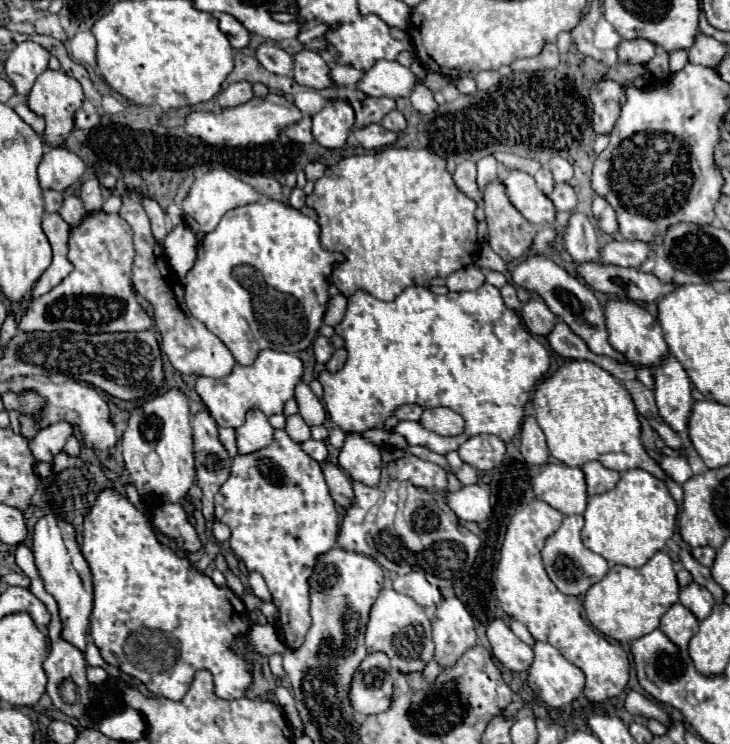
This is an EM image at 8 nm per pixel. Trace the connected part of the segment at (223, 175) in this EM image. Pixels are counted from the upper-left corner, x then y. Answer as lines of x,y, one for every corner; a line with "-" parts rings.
210,169
208,173
204,173
202,177
198,177
194,181
190,195
182,203
182,209
184,209
186,225
192,231
210,233
212,229
216,229
216,225
220,223
220,217
224,217
226,211
236,209
240,205
250,205
250,203
256,203
256,201
260,201
260,193
254,191
254,187
232,177
226,169

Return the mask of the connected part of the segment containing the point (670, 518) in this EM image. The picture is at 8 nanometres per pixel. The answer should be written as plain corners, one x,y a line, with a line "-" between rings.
630,469
622,473
612,491
588,499
582,541
610,565
642,567
654,553
662,551
666,541
676,533
676,515
678,505
664,481
644,469

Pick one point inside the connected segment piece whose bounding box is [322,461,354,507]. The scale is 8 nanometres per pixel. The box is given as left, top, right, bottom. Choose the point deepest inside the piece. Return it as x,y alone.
339,483

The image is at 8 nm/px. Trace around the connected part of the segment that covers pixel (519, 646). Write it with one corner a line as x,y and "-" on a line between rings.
492,619
488,629
486,629
488,641
492,645
492,653
494,657
510,671
528,671
534,653
532,647
528,647
526,643
522,643
512,629
502,621
502,619

